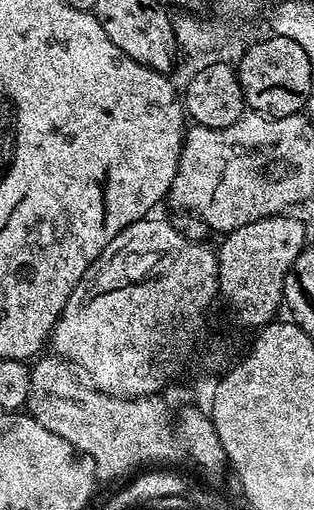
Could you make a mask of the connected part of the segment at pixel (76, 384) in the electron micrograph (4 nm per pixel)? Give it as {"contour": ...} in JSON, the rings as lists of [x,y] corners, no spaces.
{"contour":[[[38,358],[31,367],[25,402],[27,413],[43,429],[51,429],[51,433],[63,437],[76,451],[89,455],[98,480],[117,479],[128,471],[136,472],[145,467],[144,463],[160,464],[157,463],[160,459],[169,459],[179,451],[175,419],[171,411],[169,415],[169,407],[160,394],[140,399],[108,395],[86,382],[64,359],[45,358]]]}

